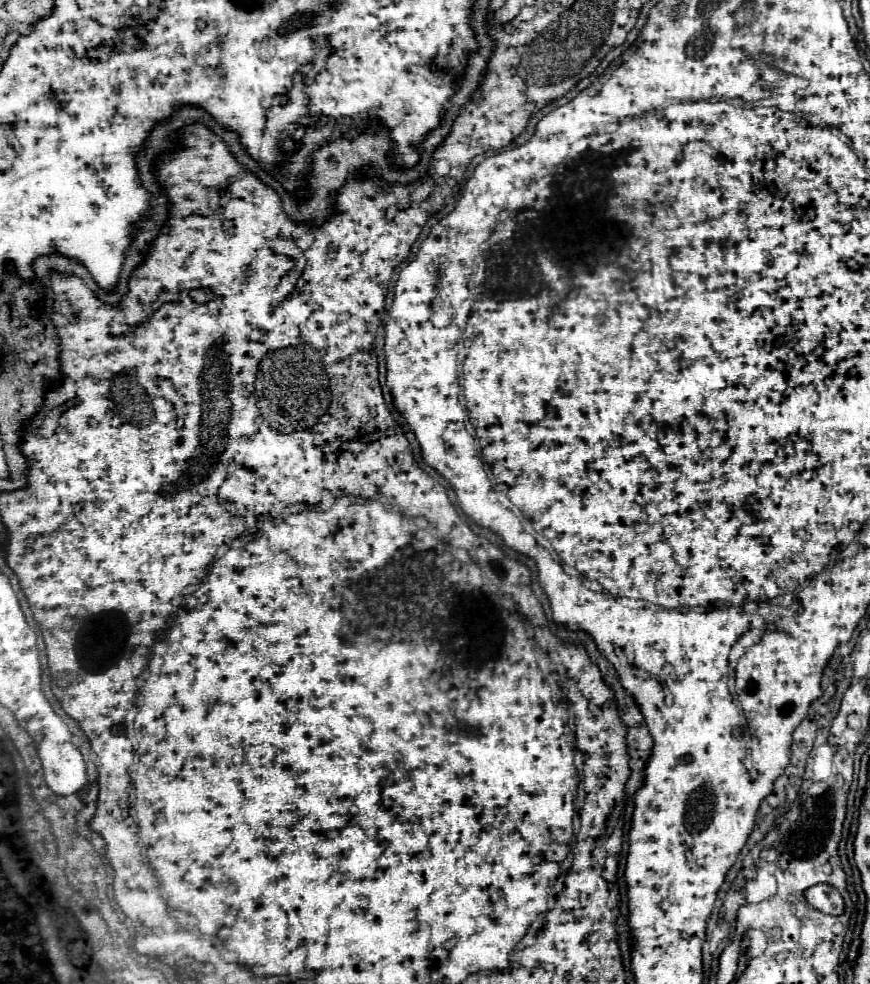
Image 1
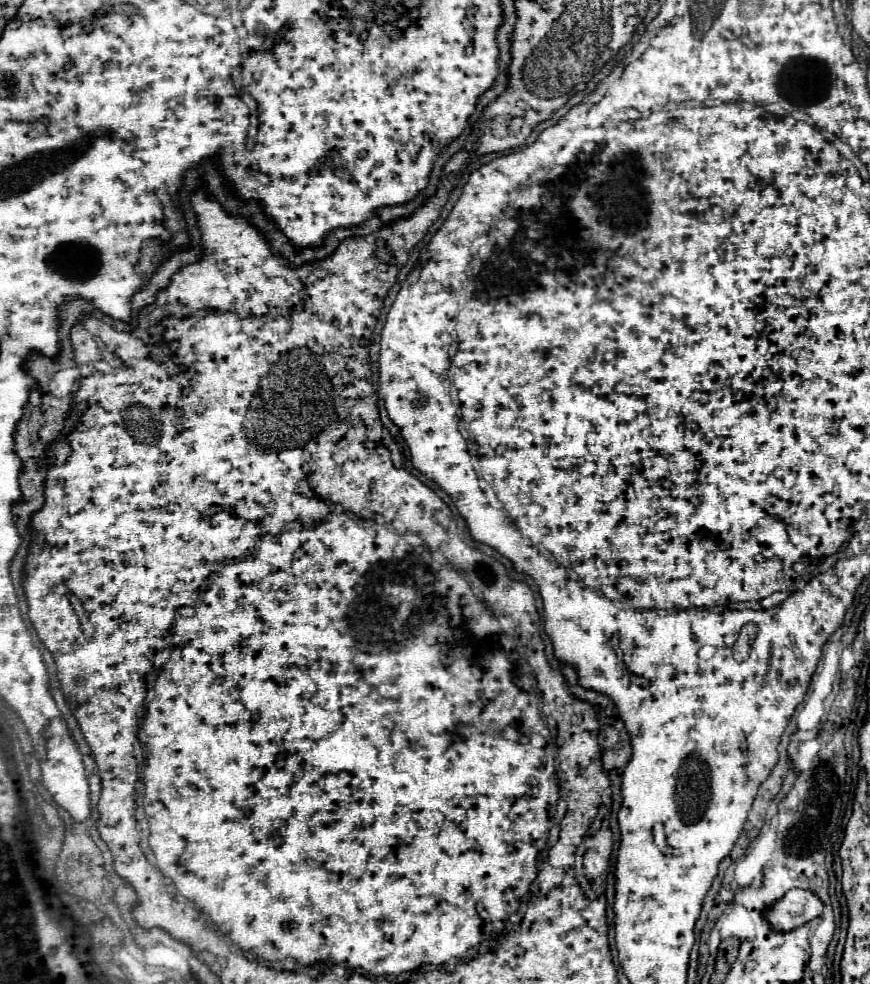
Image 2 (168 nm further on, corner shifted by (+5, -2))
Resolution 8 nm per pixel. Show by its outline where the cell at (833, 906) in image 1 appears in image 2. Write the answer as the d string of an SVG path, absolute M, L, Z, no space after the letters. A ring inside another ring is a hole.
M792 889L766 913L766 917L772 927L790 931L804 925L806 921L812 921L814 917L820 917L822 911L824 903L816 893L806 889Z

